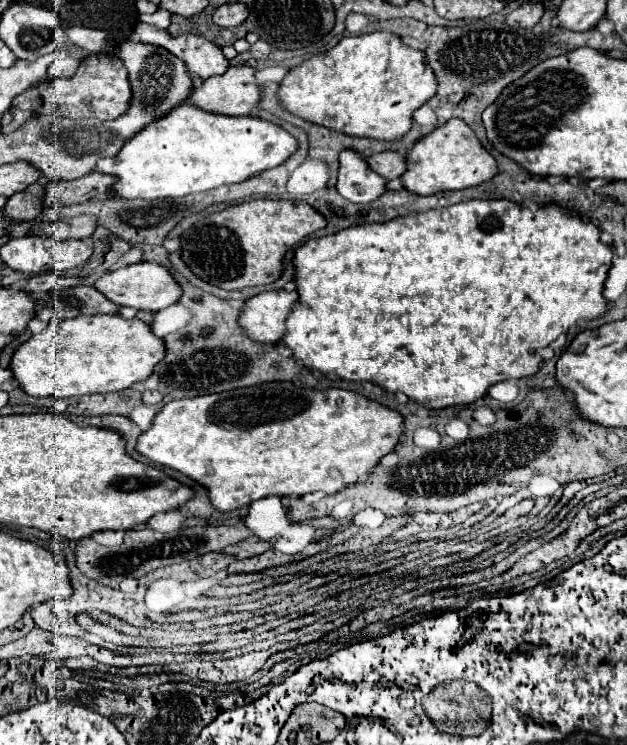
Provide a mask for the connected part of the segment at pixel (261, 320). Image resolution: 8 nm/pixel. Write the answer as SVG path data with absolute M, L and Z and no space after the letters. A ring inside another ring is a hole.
M288 290L262 292L246 300L240 316L240 326L252 340L276 344L284 336L286 316L290 314L290 308L296 302L298 302L296 292Z

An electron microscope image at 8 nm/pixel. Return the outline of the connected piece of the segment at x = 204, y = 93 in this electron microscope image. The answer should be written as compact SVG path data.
M230 66L226 74L214 76L204 80L200 88L194 88L190 98L194 106L214 112L214 114L226 114L226 116L248 116L252 114L260 104L260 84L256 82L256 68L252 66Z

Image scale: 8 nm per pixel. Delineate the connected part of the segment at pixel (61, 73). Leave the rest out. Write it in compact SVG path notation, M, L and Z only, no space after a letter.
M58 58L50 64L48 76L50 78L70 78L76 72L76 60L72 58Z

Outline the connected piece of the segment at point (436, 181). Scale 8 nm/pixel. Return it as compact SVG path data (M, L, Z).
M450 120L444 126L426 134L410 152L408 152L408 170L402 176L404 188L414 194L436 194L444 190L462 190L478 186L492 180L498 174L498 164L494 156L482 146L472 128L464 120Z

